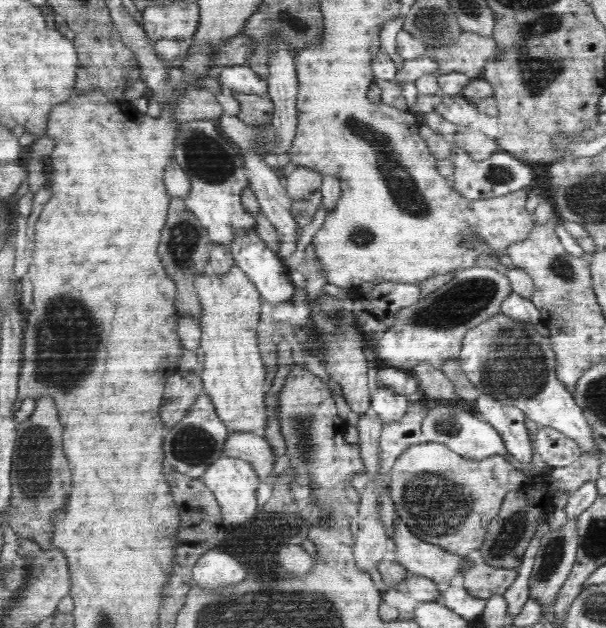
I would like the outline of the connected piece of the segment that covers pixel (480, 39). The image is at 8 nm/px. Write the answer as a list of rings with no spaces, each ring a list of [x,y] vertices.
[[[460,30],[459,37],[452,42],[449,52],[433,51],[426,47],[424,49],[427,56],[432,56],[436,62],[436,70],[433,72],[435,77],[462,72],[473,80],[482,78],[484,66],[489,58],[499,53],[496,46],[493,37],[481,35],[476,31]]]

